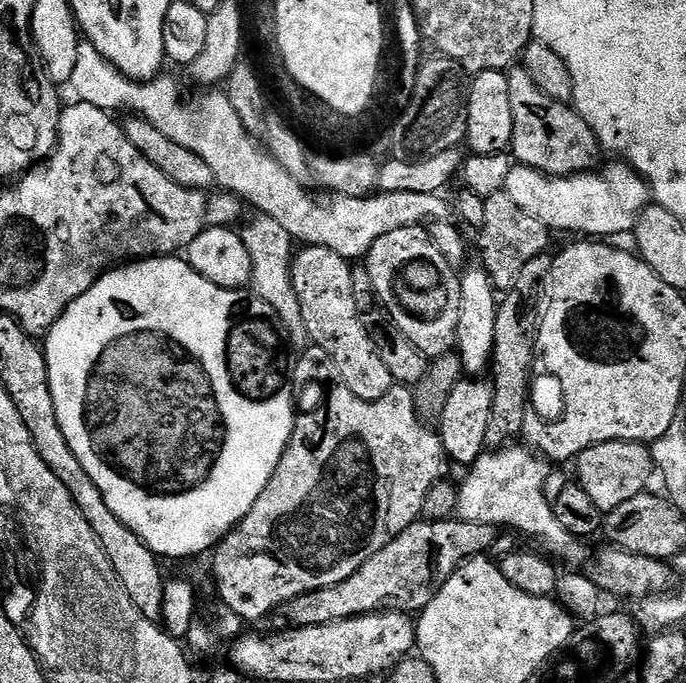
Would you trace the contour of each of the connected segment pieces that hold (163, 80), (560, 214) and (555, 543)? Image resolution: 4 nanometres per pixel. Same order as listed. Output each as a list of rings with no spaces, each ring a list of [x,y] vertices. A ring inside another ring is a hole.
[[[87,42],[81,43],[78,50],[78,66],[74,66],[74,74],[70,81],[70,88],[76,91],[75,99],[82,104],[98,106],[98,110],[109,114],[124,111],[124,114],[141,116],[143,120],[148,121],[170,142],[178,142],[178,146],[186,146],[210,170],[214,170],[216,175],[216,184],[225,192],[231,192],[232,195],[240,197],[245,205],[253,204],[257,213],[265,216],[272,216],[292,236],[293,241],[299,242],[304,246],[313,248],[325,248],[334,250],[342,259],[349,262],[356,262],[356,259],[367,257],[370,246],[382,238],[382,234],[390,234],[390,230],[399,228],[415,228],[417,226],[427,225],[434,220],[445,219],[450,212],[450,204],[443,199],[440,194],[390,194],[389,192],[380,192],[364,198],[350,198],[349,196],[333,195],[331,198],[325,198],[323,195],[315,196],[312,192],[304,189],[305,185],[299,180],[295,180],[290,174],[286,174],[283,168],[273,156],[269,156],[267,151],[254,139],[254,136],[243,128],[243,124],[234,112],[234,107],[228,101],[225,93],[220,90],[208,90],[205,96],[200,96],[197,100],[192,100],[187,104],[184,96],[180,93],[180,84],[172,76],[161,74],[155,80],[138,81],[131,80],[126,74],[122,74],[115,68],[110,61],[102,58],[98,50]]]
[[[605,163],[599,170],[577,176],[545,176],[525,164],[516,164],[503,191],[519,209],[526,210],[530,218],[538,218],[553,233],[581,232],[584,238],[620,236],[635,229],[637,218],[650,203],[650,193],[647,182],[629,164],[612,163],[616,164]]]
[[[524,446],[516,447],[486,450],[473,462],[469,477],[458,486],[460,493],[456,510],[459,519],[497,526],[505,524],[505,529],[525,532],[526,535],[541,540],[557,561],[587,565],[590,560],[590,551],[584,545],[587,543],[581,537],[565,532],[562,522],[558,522],[556,516],[546,514],[544,483],[550,471],[549,465],[535,451]]]

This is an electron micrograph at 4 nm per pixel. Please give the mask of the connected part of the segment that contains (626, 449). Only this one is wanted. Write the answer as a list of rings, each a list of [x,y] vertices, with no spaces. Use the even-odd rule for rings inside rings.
[[[615,440],[614,442],[598,442],[598,446],[590,446],[576,455],[574,461],[575,483],[586,490],[586,494],[598,506],[601,514],[610,510],[618,510],[630,498],[638,498],[648,487],[648,479],[654,476],[651,450],[649,445],[639,444],[633,440]]]

